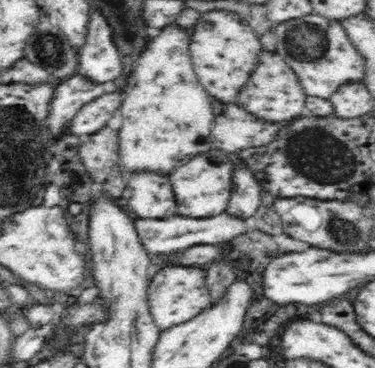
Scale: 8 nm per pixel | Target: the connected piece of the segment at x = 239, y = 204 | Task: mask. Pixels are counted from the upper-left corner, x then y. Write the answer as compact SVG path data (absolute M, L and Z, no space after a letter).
M235 162L235 166L237 168L233 174L233 182L237 186L233 186L233 192L231 192L233 202L229 202L227 214L251 221L254 212L261 206L261 186L257 184L249 168L245 168L239 162Z

